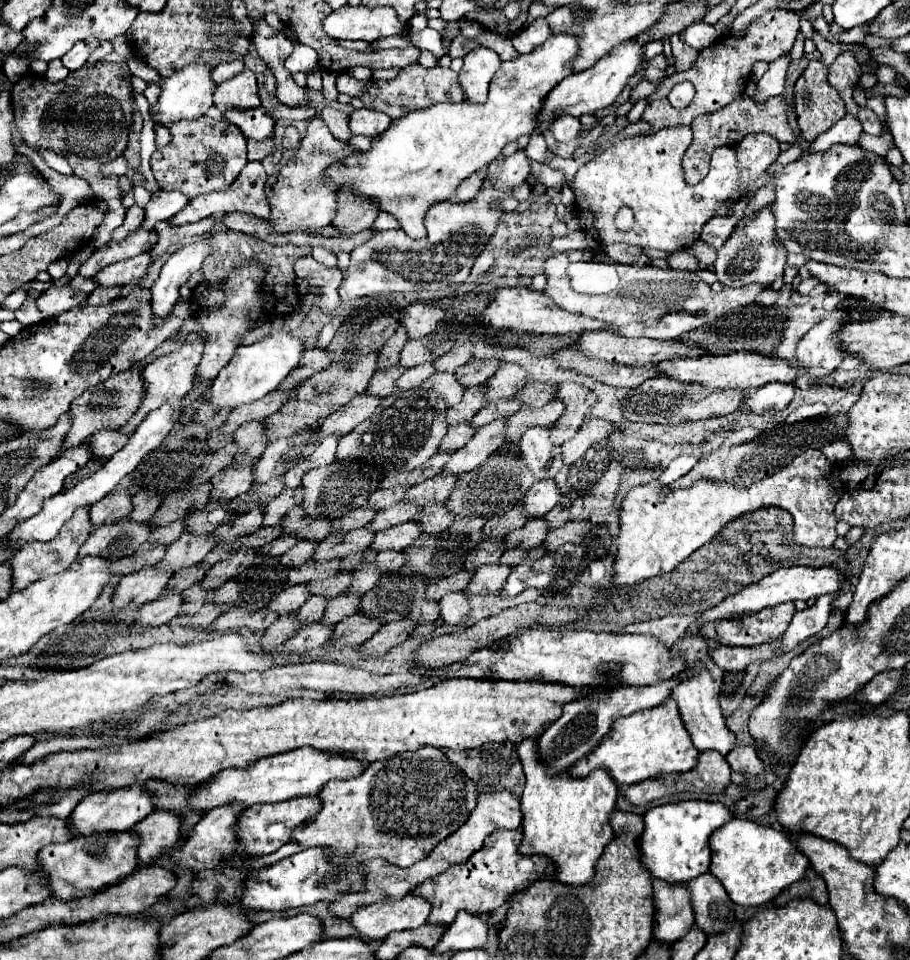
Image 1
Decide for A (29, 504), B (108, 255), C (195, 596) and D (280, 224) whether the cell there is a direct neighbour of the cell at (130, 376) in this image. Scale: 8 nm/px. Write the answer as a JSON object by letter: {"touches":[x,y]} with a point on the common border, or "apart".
{"A":{"touches":[72,446]},"B":"apart","C":"apart","D":"apart"}

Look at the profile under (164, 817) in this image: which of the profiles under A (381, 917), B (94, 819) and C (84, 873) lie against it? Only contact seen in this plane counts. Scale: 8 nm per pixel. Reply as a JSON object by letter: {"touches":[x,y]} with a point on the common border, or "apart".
{"A":"apart","B":{"touches":[141,819]},"C":{"touches":[138,845]}}

